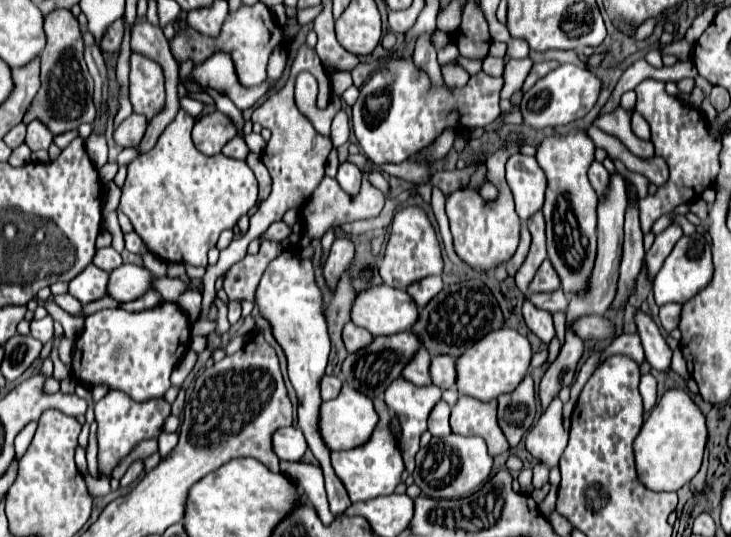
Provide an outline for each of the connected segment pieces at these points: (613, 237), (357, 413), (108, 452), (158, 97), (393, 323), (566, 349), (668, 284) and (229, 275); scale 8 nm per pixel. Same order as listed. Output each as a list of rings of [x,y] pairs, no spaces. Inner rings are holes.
[[[620,173],[610,177],[610,185],[604,197],[598,201],[598,257],[590,277],[590,291],[586,297],[572,297],[568,305],[568,319],[574,321],[580,315],[604,315],[618,291],[618,265],[622,259],[622,235],[624,235],[624,211],[626,211],[626,185]]]
[[[344,385],[336,399],[322,403],[318,419],[320,419],[318,425],[320,425],[322,441],[326,441],[326,447],[330,451],[340,451],[340,449],[352,449],[366,443],[378,423],[378,413],[374,411],[374,405],[368,397],[364,397],[350,385]]]
[[[118,389],[108,391],[94,407],[96,411],[96,423],[98,423],[98,463],[100,473],[110,475],[110,471],[126,457],[132,447],[136,447],[142,439],[156,439],[160,435],[160,427],[164,419],[170,415],[170,403],[164,399],[154,401],[130,401],[126,393],[118,393]]]
[[[132,51],[130,53],[130,103],[134,113],[144,115],[148,121],[162,111],[166,93],[164,93],[164,75],[162,67]]]
[[[372,285],[356,295],[352,309],[350,309],[350,319],[354,325],[370,331],[374,337],[394,335],[394,333],[410,329],[416,323],[418,307],[414,305],[414,301],[410,299],[410,295],[406,291],[400,291],[400,289],[394,289],[388,285]]]
[[[566,331],[566,343],[560,349],[558,359],[548,367],[548,371],[546,371],[546,375],[542,377],[542,383],[540,383],[540,391],[538,393],[540,393],[540,401],[542,401],[544,409],[558,395],[562,385],[568,387],[574,381],[576,363],[580,359],[582,351],[584,351],[582,339],[574,337],[574,333]]]
[[[692,233],[692,235],[684,235],[682,239],[678,239],[678,243],[674,245],[672,253],[666,257],[662,269],[658,271],[656,279],[654,279],[654,297],[658,305],[666,305],[666,303],[686,303],[690,297],[694,297],[698,291],[702,291],[710,279],[712,279],[712,253],[710,247],[704,239],[704,235],[700,233]]]
[[[266,239],[256,255],[248,255],[242,259],[242,263],[240,261],[234,263],[234,267],[224,273],[224,283],[222,283],[222,289],[226,291],[228,299],[254,301],[254,291],[258,287],[264,269],[274,257],[280,255],[280,251],[282,251],[280,243]]]

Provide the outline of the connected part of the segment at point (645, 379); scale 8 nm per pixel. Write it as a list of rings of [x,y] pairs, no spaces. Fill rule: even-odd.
[[[644,373],[640,377],[640,395],[644,397],[644,411],[650,411],[656,403],[656,379],[652,373]]]

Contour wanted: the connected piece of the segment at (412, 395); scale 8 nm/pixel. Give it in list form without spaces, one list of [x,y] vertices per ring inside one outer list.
[[[394,381],[386,389],[386,405],[392,413],[398,415],[402,425],[402,437],[400,437],[400,449],[404,457],[406,471],[414,471],[414,455],[420,449],[420,437],[426,431],[426,421],[434,405],[440,401],[442,389],[434,385],[416,387],[408,381]]]

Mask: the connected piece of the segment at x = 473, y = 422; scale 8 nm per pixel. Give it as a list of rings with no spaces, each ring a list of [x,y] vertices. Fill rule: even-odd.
[[[462,395],[452,407],[450,427],[458,435],[478,435],[488,443],[488,453],[492,457],[510,449],[502,429],[496,421],[496,401],[482,403],[474,397]]]

